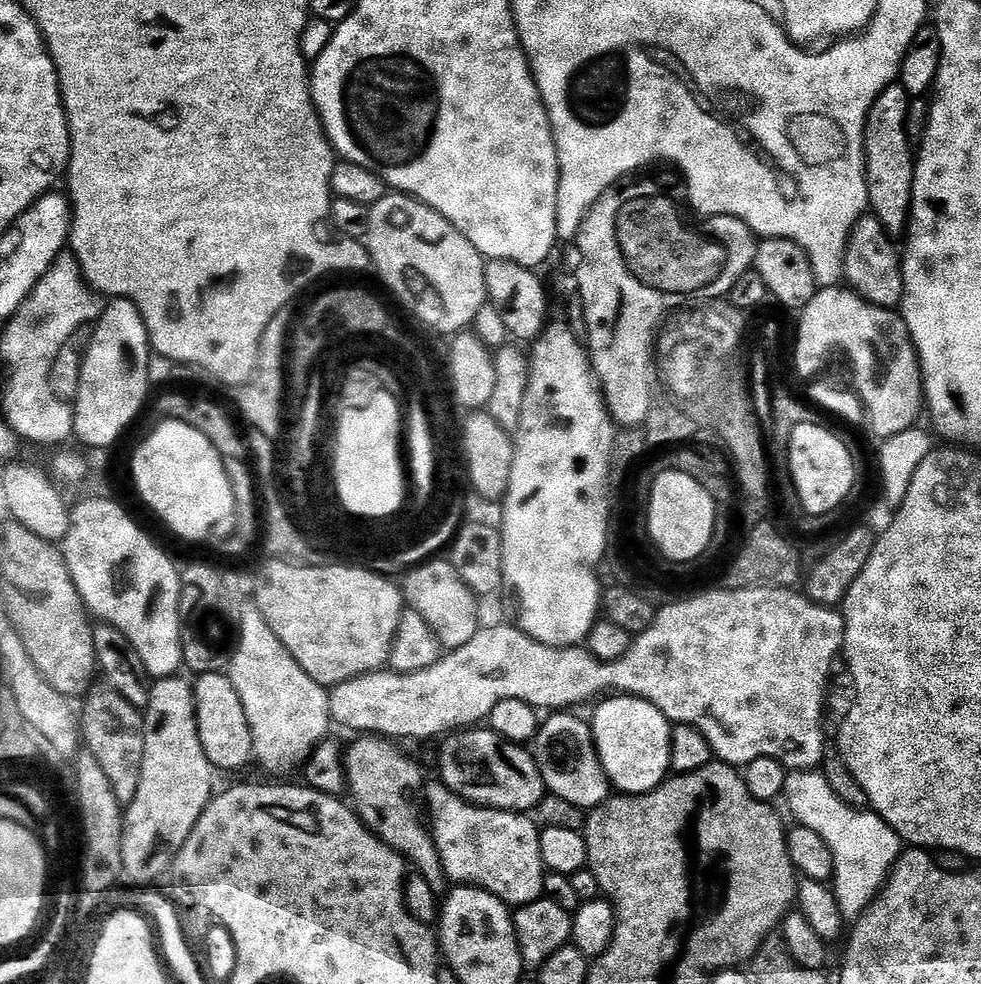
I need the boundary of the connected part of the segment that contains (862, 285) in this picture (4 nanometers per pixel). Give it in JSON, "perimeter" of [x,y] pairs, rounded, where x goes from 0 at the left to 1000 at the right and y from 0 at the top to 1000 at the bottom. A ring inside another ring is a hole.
{"perimeter":[[[882,217],[864,239],[864,252],[860,255],[859,284],[863,292],[897,313],[912,314],[922,304],[919,260],[909,248],[912,248],[910,241],[906,240],[896,222]]]}

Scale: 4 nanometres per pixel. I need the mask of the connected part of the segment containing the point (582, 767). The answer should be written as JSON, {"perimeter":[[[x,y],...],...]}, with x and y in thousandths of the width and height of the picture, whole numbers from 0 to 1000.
{"perimeter":[[[563,726],[563,728],[554,733],[550,737],[550,746],[548,749],[548,757],[550,756],[550,764],[545,765],[547,776],[550,777],[550,786],[555,792],[556,802],[562,808],[569,811],[577,811],[577,815],[585,815],[585,819],[596,823],[602,823],[616,816],[621,812],[620,793],[622,797],[622,789],[618,784],[617,773],[614,771],[613,765],[610,763],[610,752],[599,741],[599,736],[595,732],[590,732],[587,728],[579,728],[583,726]]]}

